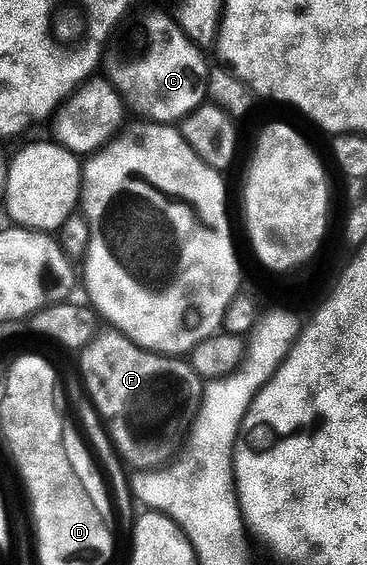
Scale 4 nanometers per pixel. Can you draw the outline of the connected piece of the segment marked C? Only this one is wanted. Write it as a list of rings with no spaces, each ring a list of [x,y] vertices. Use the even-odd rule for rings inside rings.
[[[171,27],[166,37],[145,39],[142,53],[114,53],[109,52],[104,59],[104,77],[116,87],[123,101],[131,110],[134,109],[147,122],[163,127],[174,127],[192,115],[196,107],[207,104],[208,79],[211,66],[206,65],[207,54],[186,38],[181,29]]]

